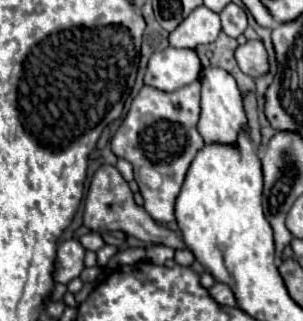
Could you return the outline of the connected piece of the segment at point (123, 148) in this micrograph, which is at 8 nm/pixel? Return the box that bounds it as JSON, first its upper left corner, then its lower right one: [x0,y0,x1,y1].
[111,78,205,224]

